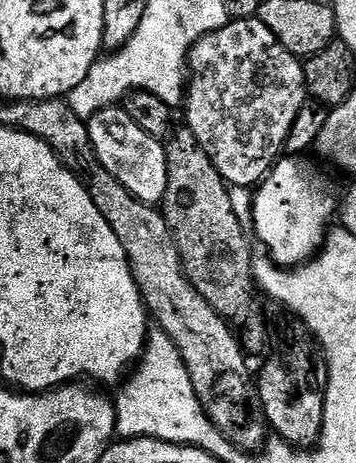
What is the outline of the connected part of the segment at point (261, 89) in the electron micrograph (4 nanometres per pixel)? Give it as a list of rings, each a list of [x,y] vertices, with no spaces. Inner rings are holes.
[[[257,16],[227,22],[224,28],[205,34],[190,50],[188,89],[184,95],[185,125],[196,136],[200,148],[208,152],[208,160],[212,160],[216,172],[230,186],[257,187],[274,169],[274,163],[283,157],[296,115],[307,100],[303,63],[268,32]]]

